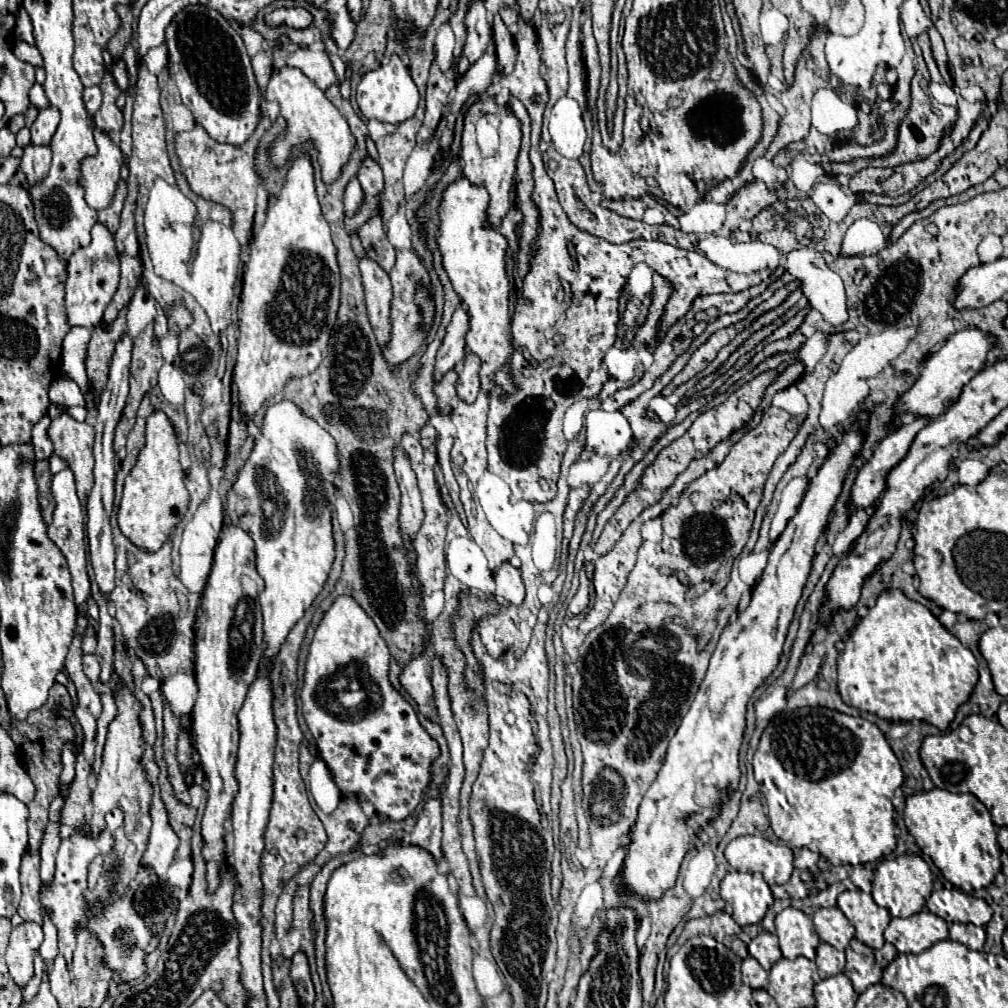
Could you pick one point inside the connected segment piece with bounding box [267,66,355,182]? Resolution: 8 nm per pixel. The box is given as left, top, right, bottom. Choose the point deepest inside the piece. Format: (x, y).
(310, 116)

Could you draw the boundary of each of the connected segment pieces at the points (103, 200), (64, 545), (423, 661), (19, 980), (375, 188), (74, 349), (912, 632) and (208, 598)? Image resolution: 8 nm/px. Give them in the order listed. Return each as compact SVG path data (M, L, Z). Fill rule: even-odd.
M93 128L97 142L97 156L89 156L81 166L81 182L85 186L85 200L91 208L107 208L113 200L115 186L119 182L119 170L123 154L109 134Z
M63 470L59 474L55 474L53 478L53 486L51 486L53 498L57 502L55 512L53 512L53 522L49 526L49 538L59 546L59 550L65 554L67 564L69 564L69 572L73 576L73 588L75 588L75 604L83 610L83 614L87 614L87 604L85 600L89 598L89 578L87 578L87 560L85 560L85 516L81 510L81 502L77 498L75 492L75 478L71 470Z
M427 652L411 658L405 664L405 668L399 674L399 682L407 690L407 694L417 702L419 712L425 718L429 718L431 722L437 722L437 708L433 704L431 666L429 666L429 654Z
M23 922L11 930L5 960L11 978L21 988L25 988L25 984L33 976L33 960L41 942L43 942L43 930L35 922Z
M365 156L363 158L363 164L357 172L357 178L363 186L363 192L365 192L365 202L361 204L361 210L359 214L351 216L351 218L345 218L345 228L347 232L359 232L359 226L363 222L367 222L379 208L379 200L381 200L381 192L383 192L383 174L381 174L381 168L379 164L371 158L371 156Z
M71 328L69 334L63 338L63 350L61 350L61 362L63 362L63 372L71 376L81 388L81 392L89 392L89 378L85 374L85 354L87 354L87 344L91 338L89 328Z
M895 588L885 590L869 614L861 618L837 658L837 672L837 688L845 704L871 712L889 722L923 720L939 730L949 728L955 718L955 710L969 700L979 678L977 660L971 650L967 650L923 604L909 600Z
M225 522L223 526L215 548L215 562L203 592L195 644L195 678L199 692L193 708L193 734L209 782L209 800L203 816L203 858L207 860L211 892L219 884L219 866L225 862L223 824L237 794L237 780L233 776L239 744L237 712L243 706L249 684L255 680L263 652L263 618L259 606L263 580L255 568L255 544L243 528L231 522Z

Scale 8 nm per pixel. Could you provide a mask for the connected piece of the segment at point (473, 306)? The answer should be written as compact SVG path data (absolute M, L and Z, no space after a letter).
M465 176L445 186L441 196L437 246L441 252L441 264L457 292L461 304L469 314L467 346L481 358L481 376L491 378L505 392L513 392L513 376L509 372L511 346L511 322L509 322L509 276L505 268L507 238L489 226L487 220L489 194L483 184L471 184Z

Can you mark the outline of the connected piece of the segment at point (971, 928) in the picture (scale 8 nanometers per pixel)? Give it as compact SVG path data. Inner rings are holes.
M951 924L949 926L951 940L965 944L967 948L975 951L982 951L986 940L986 931L984 927L974 924Z

